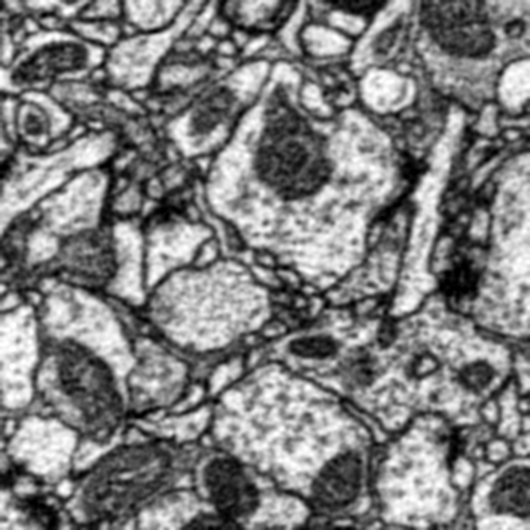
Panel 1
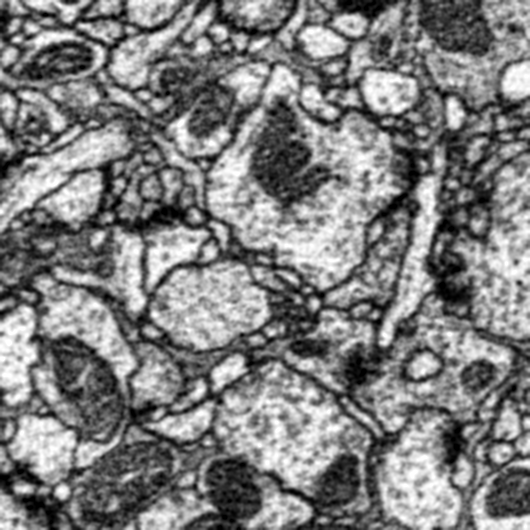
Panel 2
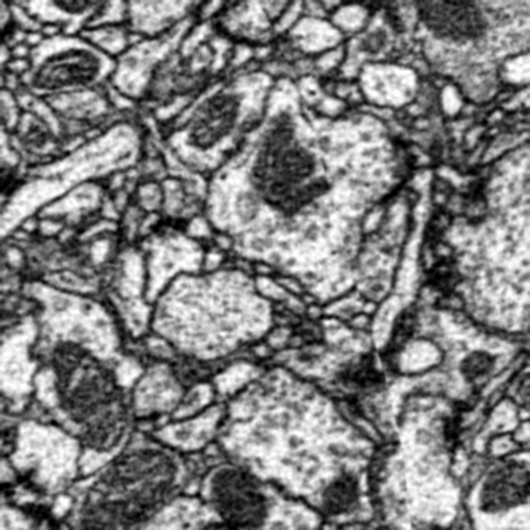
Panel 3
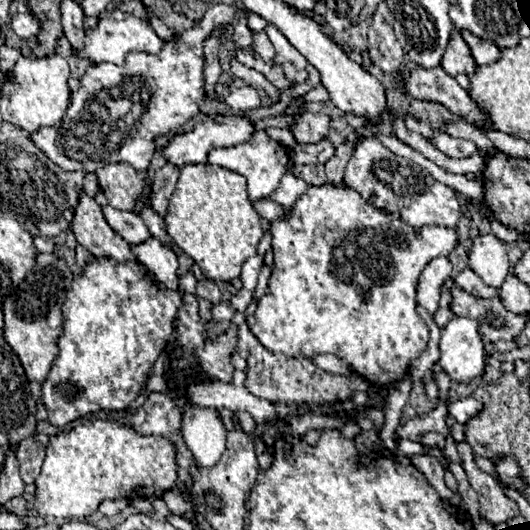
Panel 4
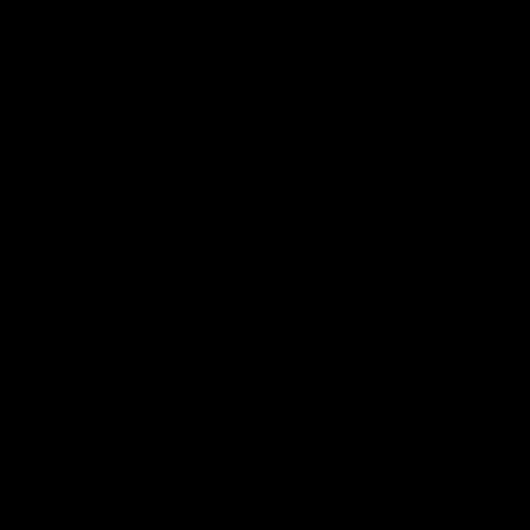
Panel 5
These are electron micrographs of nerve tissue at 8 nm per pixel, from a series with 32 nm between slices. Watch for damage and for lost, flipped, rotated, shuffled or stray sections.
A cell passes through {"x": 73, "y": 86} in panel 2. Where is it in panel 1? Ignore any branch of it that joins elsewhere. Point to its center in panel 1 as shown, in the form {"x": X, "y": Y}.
{"x": 72, "y": 94}

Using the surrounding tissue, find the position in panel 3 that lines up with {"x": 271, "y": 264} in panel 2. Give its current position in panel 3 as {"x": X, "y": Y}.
{"x": 274, "y": 273}

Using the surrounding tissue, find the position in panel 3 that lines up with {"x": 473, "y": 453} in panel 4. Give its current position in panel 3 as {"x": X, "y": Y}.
{"x": 495, "y": 99}

